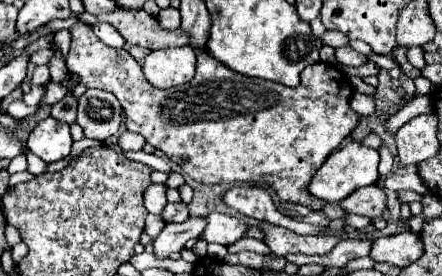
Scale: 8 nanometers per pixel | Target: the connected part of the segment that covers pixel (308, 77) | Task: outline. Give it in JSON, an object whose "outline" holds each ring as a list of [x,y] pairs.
{"outline":[[[74,25],[70,33],[72,45],[66,59],[68,71],[80,75],[80,81],[86,87],[106,89],[114,93],[126,113],[128,131],[140,133],[154,149],[164,151],[194,181],[226,187],[266,183],[276,191],[280,203],[306,205],[314,211],[324,209],[326,201],[310,195],[308,183],[316,173],[316,167],[322,167],[328,153],[336,151],[360,123],[360,115],[348,105],[354,89],[338,67],[318,61],[302,71],[298,87],[286,87],[274,81],[242,77],[240,73],[218,65],[218,61],[214,61],[208,51],[202,51],[198,53],[196,77],[192,81],[170,89],[156,89],[144,77],[142,65],[126,49],[104,45],[96,37],[92,25]]]}

